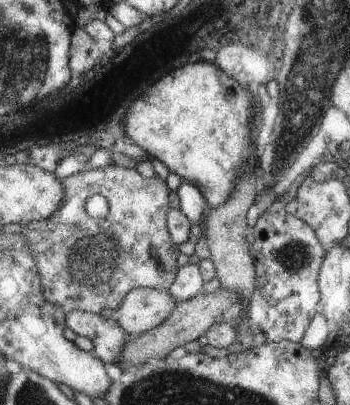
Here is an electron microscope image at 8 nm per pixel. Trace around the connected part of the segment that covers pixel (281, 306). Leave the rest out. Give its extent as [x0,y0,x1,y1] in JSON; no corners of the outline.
[249,207,325,345]

